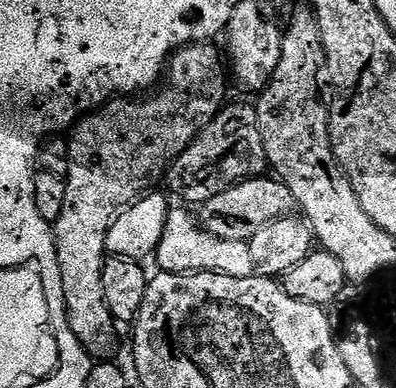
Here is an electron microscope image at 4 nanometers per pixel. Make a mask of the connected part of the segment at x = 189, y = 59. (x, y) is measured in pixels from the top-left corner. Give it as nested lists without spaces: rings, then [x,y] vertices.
[[[196,42],[184,46],[169,59],[164,81],[161,83],[162,90],[155,89],[139,98],[112,98],[105,106],[97,107],[85,115],[69,135],[70,167],[65,177],[64,209],[60,212],[60,220],[52,223],[52,229],[60,264],[60,280],[64,288],[68,324],[72,328],[74,338],[80,340],[83,351],[89,354],[91,359],[110,360],[118,350],[119,327],[112,312],[108,312],[102,283],[102,266],[108,257],[106,237],[110,226],[127,206],[137,202],[147,192],[153,191],[157,187],[154,185],[161,178],[163,181],[167,177],[171,164],[194,143],[196,136],[200,136],[204,128],[208,128],[208,124],[214,122],[215,116],[228,102],[226,82],[228,86],[228,70],[224,65],[221,49],[218,51],[210,42]]]

